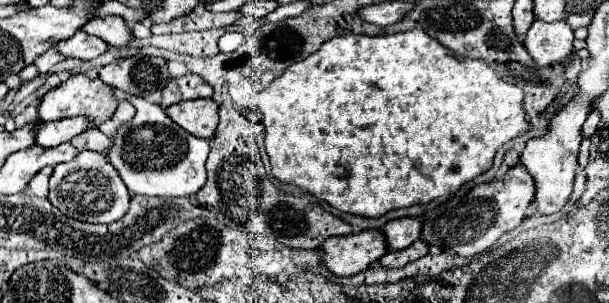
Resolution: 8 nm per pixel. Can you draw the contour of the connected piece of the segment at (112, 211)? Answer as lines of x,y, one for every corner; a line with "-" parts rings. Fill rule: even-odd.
81,151
73,161
59,163
49,181
49,201
67,217
87,223
113,223
129,209
129,193
103,153

